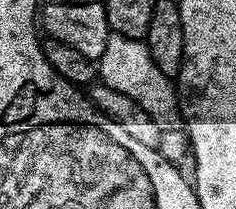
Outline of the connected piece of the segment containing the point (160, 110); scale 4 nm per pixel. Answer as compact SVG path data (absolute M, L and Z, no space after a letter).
M110 33L103 56L98 61L97 70L103 84L134 100L152 120L165 126L173 126L180 121L180 101L176 87L172 79L160 72L151 60L149 47L144 41Z

